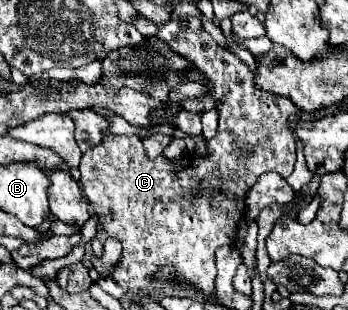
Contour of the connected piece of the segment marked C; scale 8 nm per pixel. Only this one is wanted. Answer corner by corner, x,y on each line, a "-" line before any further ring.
181,18
159,24
157,34
159,40
169,44
173,52
189,56
193,62
199,62
201,50
201,72
215,86
213,100
215,110
219,112
219,128
217,134
207,140
207,156
187,156
185,160
167,160
157,156
151,160
145,154
145,148
137,136
107,136
103,142
91,150
87,150
81,158
81,184
83,192
89,198
95,214
101,220
101,226
111,238
121,240
123,256
121,268
113,274
113,280
129,290
147,290
151,288
151,274
155,274
161,266
171,264
177,268
177,274
163,284
169,288
171,282
189,282
205,294
215,294
215,250
225,244
235,244
237,224
245,212
245,194
255,184
255,180
263,172
275,170
283,178
293,172
295,164
295,140
287,126
287,118
295,112
293,104
285,96
277,96
273,92
261,90
255,86
255,76
245,62
241,62
229,50
223,50
201,26
199,18
189,18
189,28
181,28

